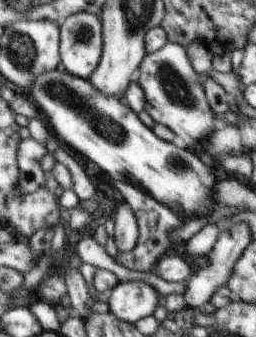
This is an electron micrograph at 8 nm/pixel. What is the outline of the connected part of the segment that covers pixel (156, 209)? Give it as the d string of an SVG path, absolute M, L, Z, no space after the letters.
M113 181L112 184L118 189L117 192L120 192L126 203L133 209L139 225L139 240L132 250L134 262L132 262L132 266L128 266L128 269L132 268L134 271L150 273L157 266L160 258L164 257L168 250L173 248L173 242L170 241L168 233L181 228L184 220L179 219L176 213L159 204L152 196L146 195L146 192L141 189L134 188L133 185L125 184L124 182Z

